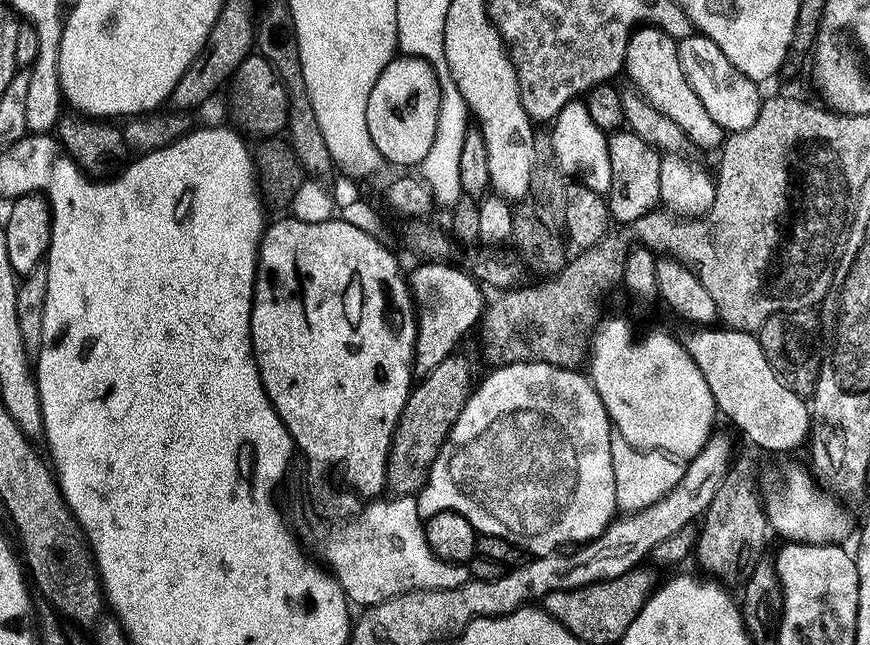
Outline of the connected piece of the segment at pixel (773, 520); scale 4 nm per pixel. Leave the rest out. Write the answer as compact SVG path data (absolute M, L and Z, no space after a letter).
M792 468L780 480L780 485L766 496L768 522L773 533L781 532L788 542L805 544L843 543L852 526L847 512L838 504L837 499L828 499L829 493L812 481L808 472Z

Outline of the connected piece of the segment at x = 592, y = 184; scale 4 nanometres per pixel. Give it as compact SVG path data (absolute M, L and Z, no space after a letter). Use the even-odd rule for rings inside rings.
M583 99L571 100L550 124L552 155L561 172L575 178L590 190L604 194L612 184L612 163L608 153L608 136L592 117L592 109Z

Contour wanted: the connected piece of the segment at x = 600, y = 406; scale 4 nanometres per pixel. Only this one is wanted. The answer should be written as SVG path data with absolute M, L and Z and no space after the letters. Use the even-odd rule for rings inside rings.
M510 364L493 367L489 372L489 376L481 384L479 381L475 385L462 414L458 414L458 422L454 422L448 440L442 446L430 470L424 489L416 496L416 509L420 511L421 517L427 518L439 512L457 512L475 526L477 533L506 538L511 544L517 544L533 557L552 556L555 548L560 548L563 544L587 545L598 539L608 529L608 525L612 523L618 512L618 471L616 472L616 464L612 461L614 425L591 379L576 370L556 368L554 365L546 364Z

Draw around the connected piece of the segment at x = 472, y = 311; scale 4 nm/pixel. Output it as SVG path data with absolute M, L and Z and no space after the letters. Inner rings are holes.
M420 262L413 272L407 273L406 279L408 287L412 290L412 299L417 307L416 320L416 354L414 364L417 369L421 368L421 373L427 374L434 370L436 366L447 356L453 355L457 351L456 348L464 340L464 335L474 329L481 323L481 316L484 315L485 293L480 293L481 285L478 283L475 275L463 272L460 268L455 268L452 264L444 264L448 262Z

